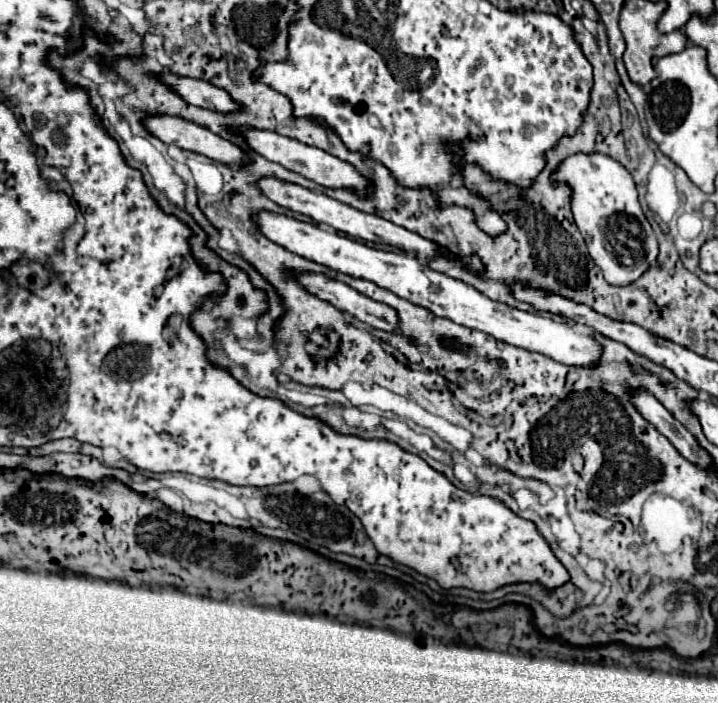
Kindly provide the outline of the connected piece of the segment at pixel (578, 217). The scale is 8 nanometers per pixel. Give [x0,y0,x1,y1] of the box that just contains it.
[553,153,659,287]

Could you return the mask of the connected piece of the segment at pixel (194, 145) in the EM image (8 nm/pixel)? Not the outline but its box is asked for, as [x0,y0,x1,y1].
[141,115,249,165]

